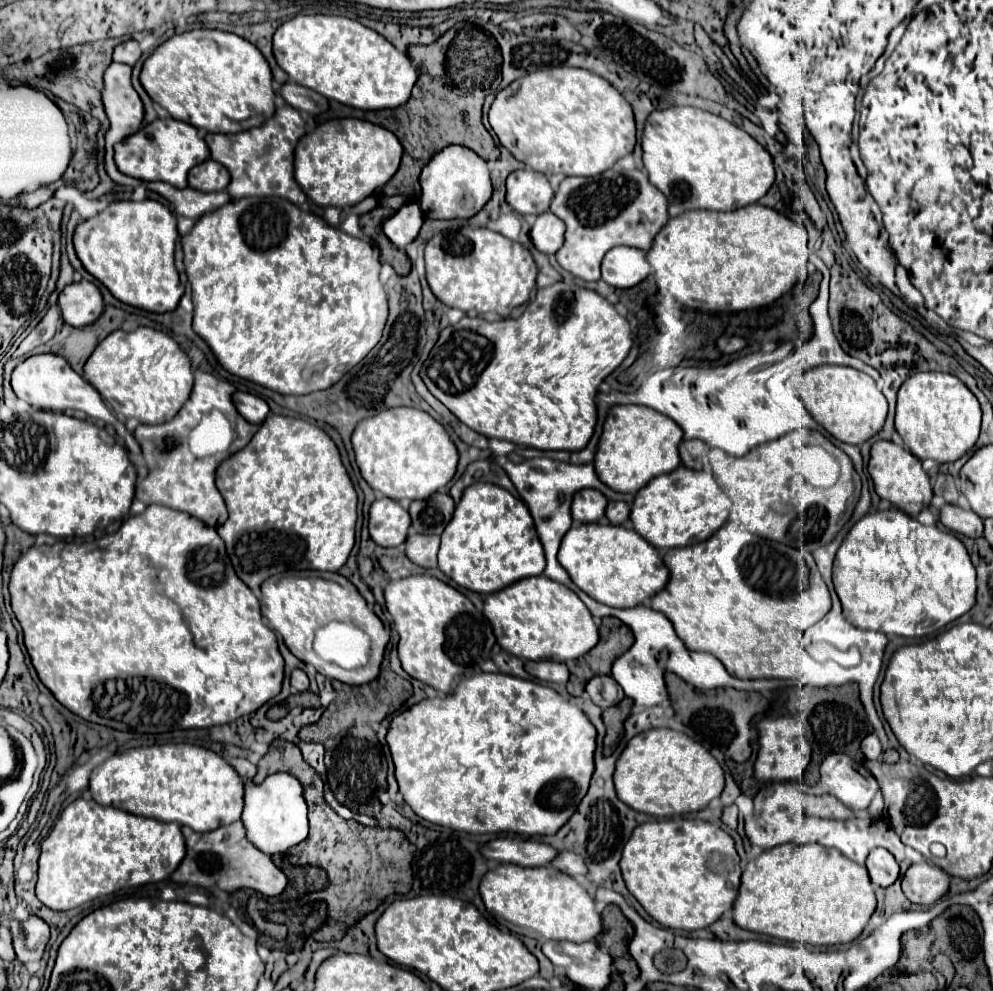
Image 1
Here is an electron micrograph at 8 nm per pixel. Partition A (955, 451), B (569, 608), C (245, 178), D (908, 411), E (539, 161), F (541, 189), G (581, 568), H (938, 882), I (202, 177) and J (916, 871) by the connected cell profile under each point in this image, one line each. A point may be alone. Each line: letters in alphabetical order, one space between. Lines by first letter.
A D
B
C
E
F
G
H J
I

